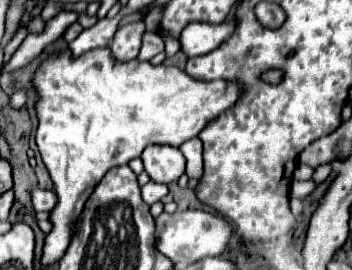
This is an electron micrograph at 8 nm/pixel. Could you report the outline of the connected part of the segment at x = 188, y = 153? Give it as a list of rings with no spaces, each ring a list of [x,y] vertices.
[[[195,137],[185,141],[179,149],[187,159],[187,175],[191,179],[199,179],[203,175],[203,143]]]

